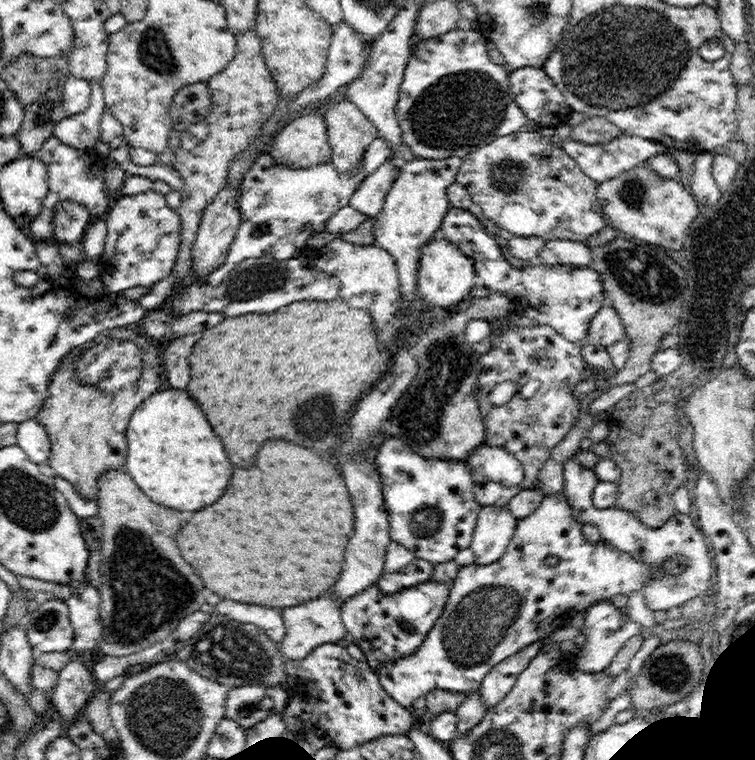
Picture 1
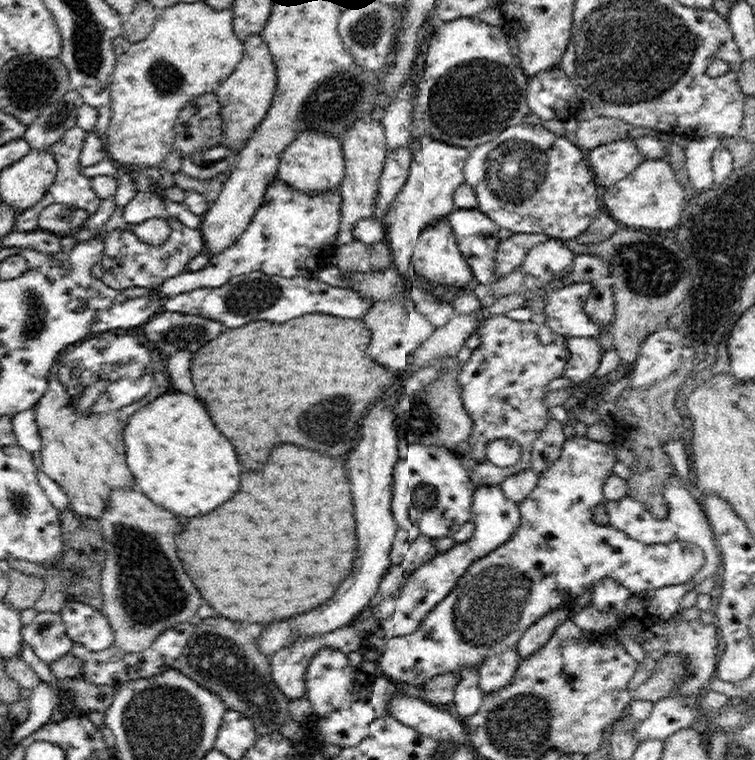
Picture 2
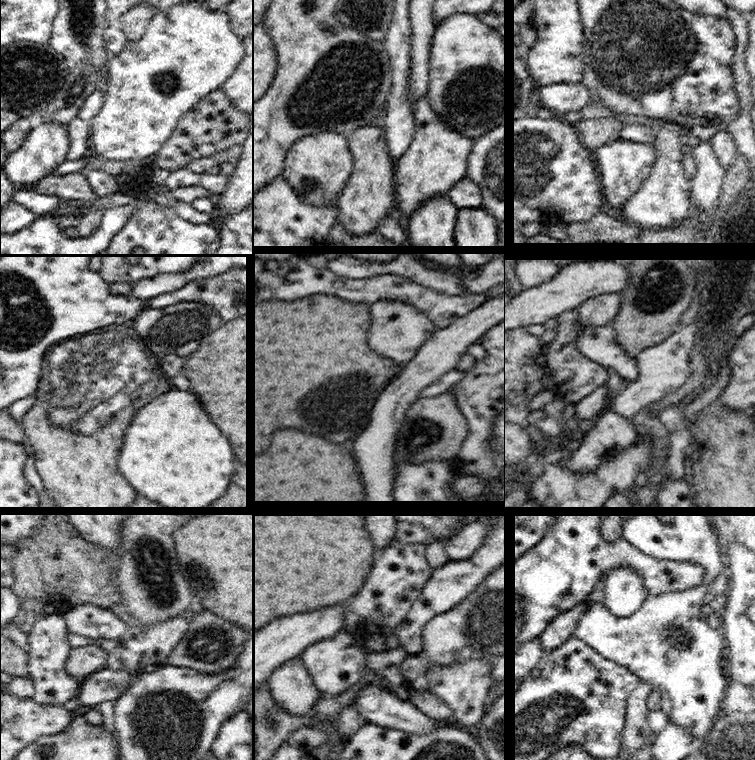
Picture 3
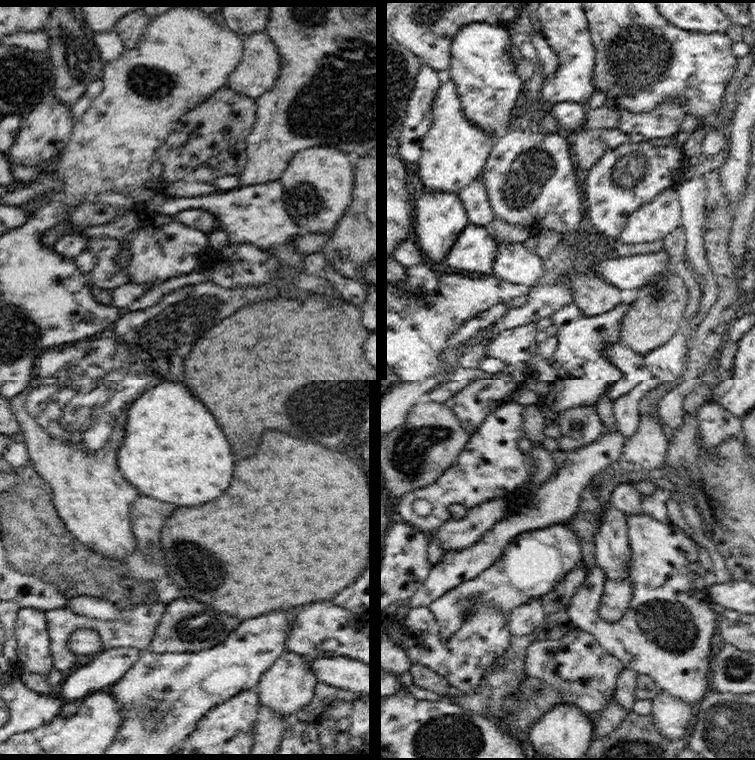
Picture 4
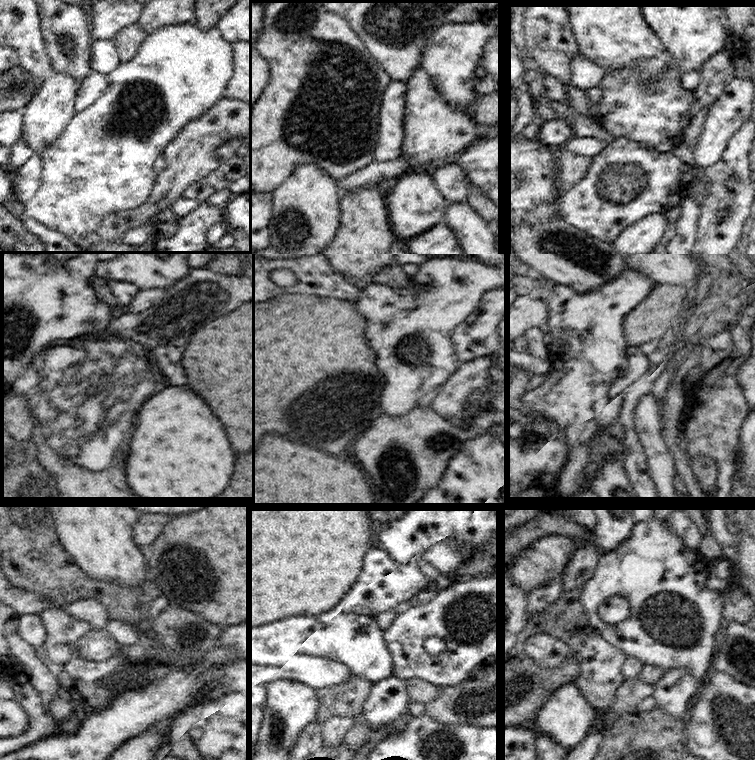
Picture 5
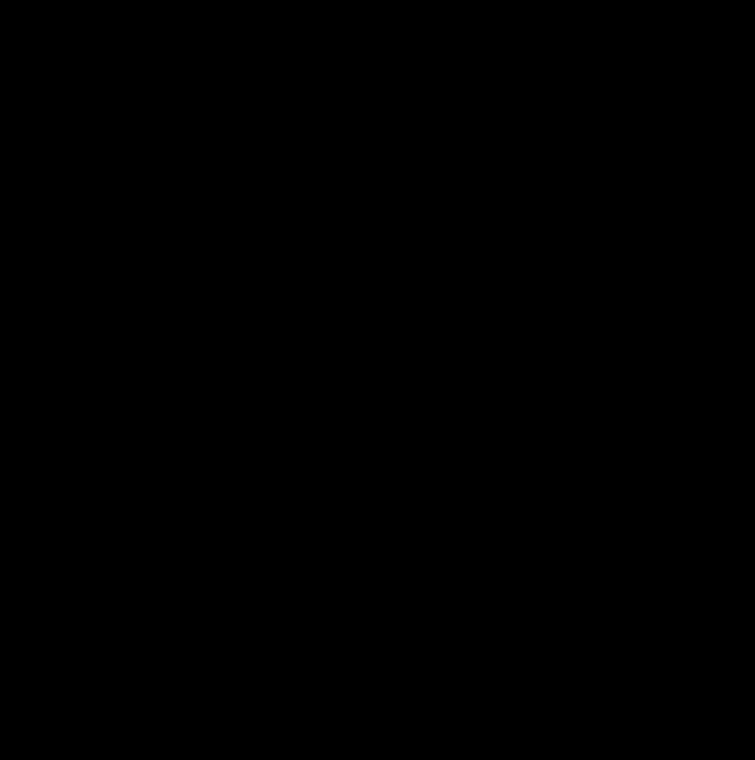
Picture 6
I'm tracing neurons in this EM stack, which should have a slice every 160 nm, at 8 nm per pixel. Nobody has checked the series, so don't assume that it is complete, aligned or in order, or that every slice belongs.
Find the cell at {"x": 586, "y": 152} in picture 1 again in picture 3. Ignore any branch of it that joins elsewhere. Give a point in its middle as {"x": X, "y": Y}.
{"x": 623, "y": 165}

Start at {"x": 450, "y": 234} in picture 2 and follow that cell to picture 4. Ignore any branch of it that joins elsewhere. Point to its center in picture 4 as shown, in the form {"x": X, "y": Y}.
{"x": 439, "y": 218}

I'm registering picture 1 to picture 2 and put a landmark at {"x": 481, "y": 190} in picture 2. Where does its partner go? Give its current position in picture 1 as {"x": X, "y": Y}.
{"x": 474, "y": 190}

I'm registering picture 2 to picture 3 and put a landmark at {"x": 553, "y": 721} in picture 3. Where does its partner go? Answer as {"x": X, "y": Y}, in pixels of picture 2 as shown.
{"x": 543, "y": 704}

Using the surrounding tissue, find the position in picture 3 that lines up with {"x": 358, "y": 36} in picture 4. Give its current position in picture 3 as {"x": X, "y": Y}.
{"x": 355, "y": 28}

